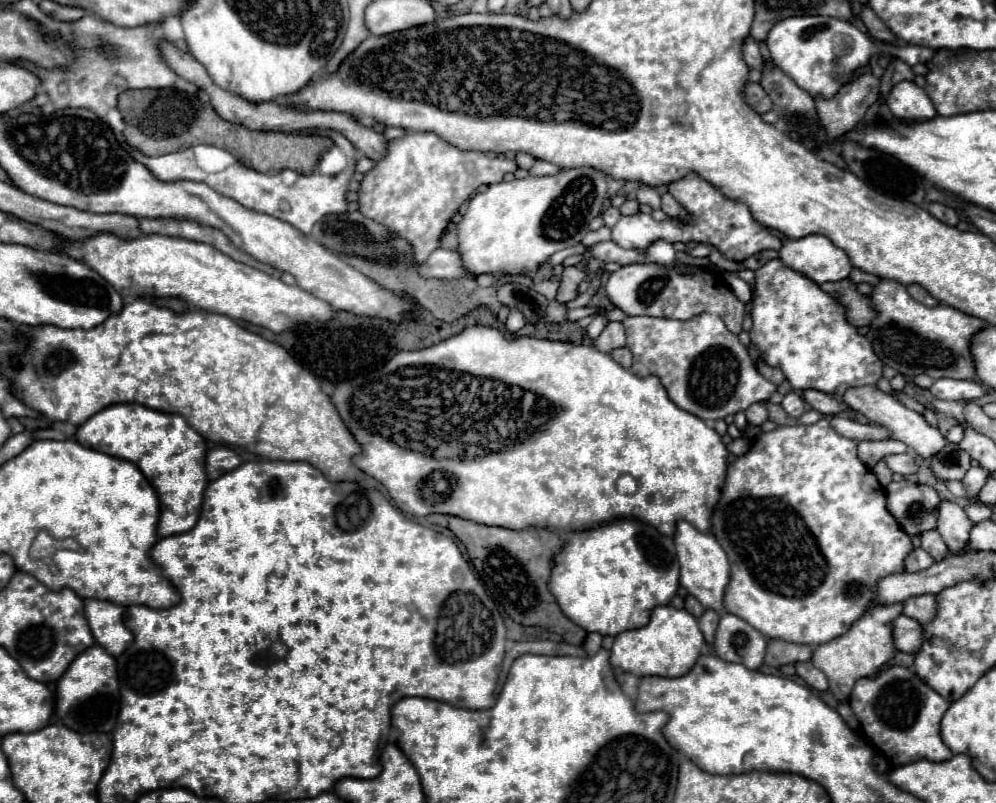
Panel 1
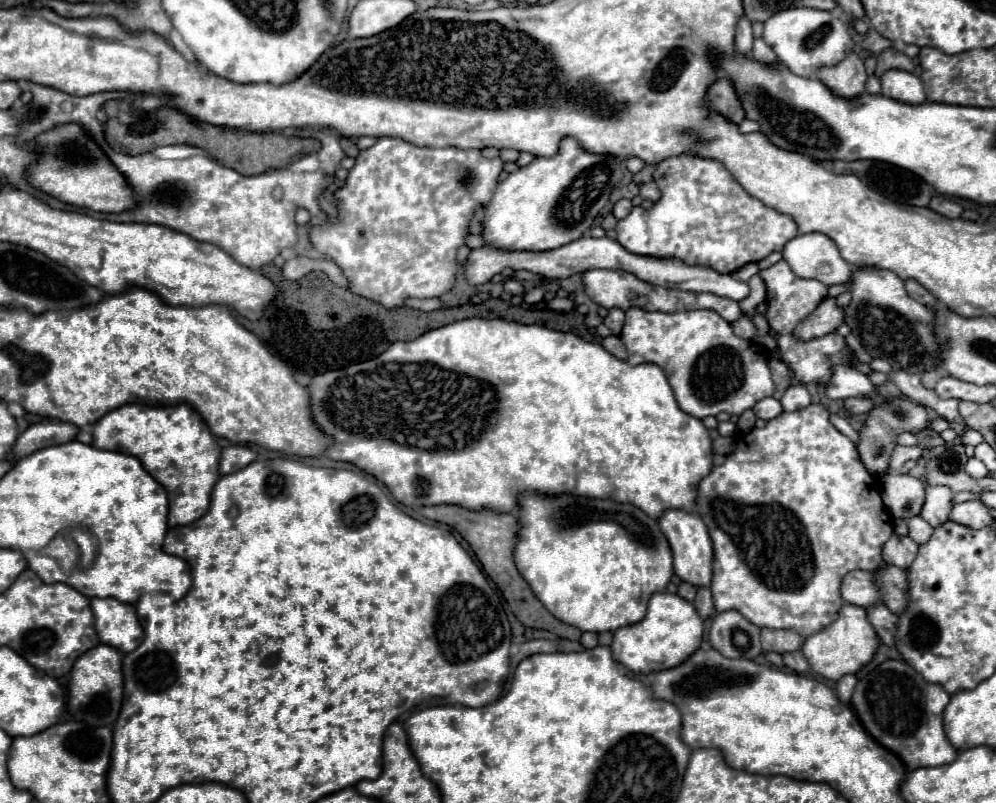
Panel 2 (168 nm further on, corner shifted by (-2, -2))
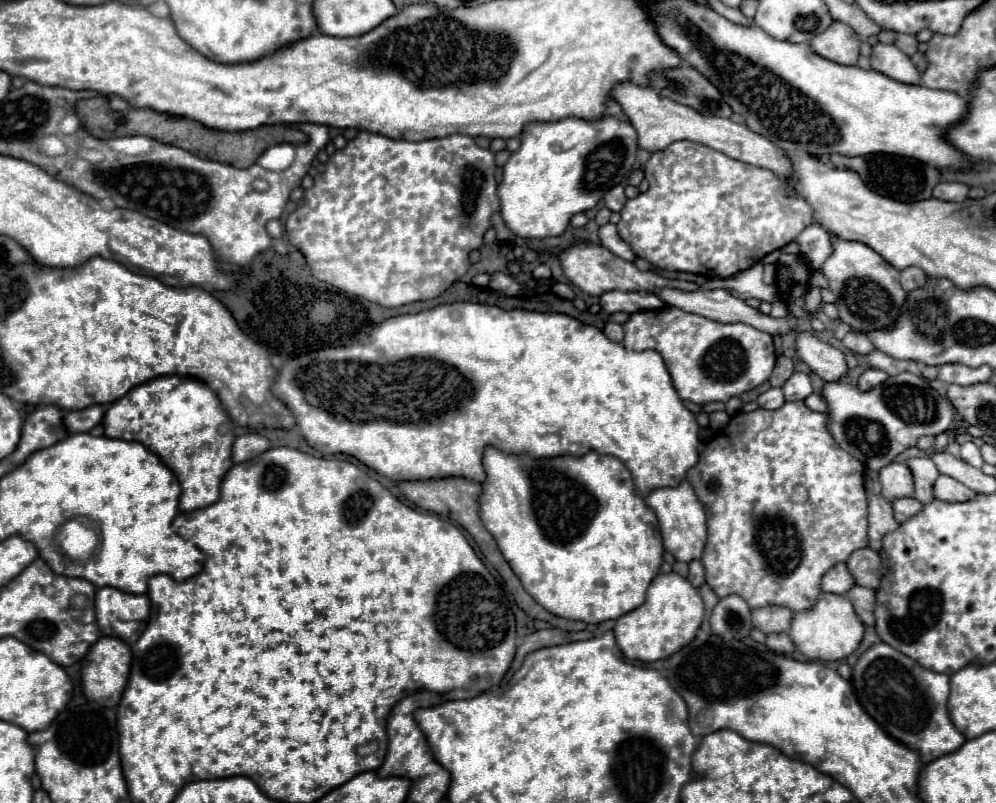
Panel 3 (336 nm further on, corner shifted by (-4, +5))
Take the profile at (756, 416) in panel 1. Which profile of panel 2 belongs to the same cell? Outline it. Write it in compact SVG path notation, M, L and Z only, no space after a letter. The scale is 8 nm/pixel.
M763 398L763 400L759 400L753 406L753 410L755 410L757 418L763 418L763 420L771 420L771 418L775 418L775 416L779 416L783 412L781 402L775 400L775 398Z

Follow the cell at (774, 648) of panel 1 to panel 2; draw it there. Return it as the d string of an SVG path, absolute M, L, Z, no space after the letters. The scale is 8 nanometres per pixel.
M761 628L761 640L763 640L763 652L793 652L801 648L801 636L795 630L771 630L771 628Z

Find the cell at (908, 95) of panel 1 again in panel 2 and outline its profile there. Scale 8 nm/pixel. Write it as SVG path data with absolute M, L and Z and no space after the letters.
M887 70L881 76L881 94L895 100L905 100L907 104L925 102L925 90L921 80L915 74L903 70Z

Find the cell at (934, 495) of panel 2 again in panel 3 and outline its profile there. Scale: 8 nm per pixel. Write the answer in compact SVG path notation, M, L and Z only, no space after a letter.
M915 457L909 459L909 467L913 471L913 479L915 479L915 499L921 501L923 505L935 501L933 495L933 485L935 485L935 477L939 477L939 469L935 469L935 463L929 457Z

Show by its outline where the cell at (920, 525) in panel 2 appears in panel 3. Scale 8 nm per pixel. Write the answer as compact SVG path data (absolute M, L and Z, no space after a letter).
M905 497L905 499L897 499L891 503L893 511L895 511L895 519L899 523L915 517L915 513L919 513L919 509L923 509L923 505L919 501L915 501L913 497Z

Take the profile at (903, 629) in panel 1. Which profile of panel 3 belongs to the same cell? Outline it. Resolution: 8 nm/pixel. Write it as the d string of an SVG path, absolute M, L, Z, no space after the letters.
M855 585L855 587L851 587L851 591L847 591L847 597L853 603L859 619L865 625L875 625L875 605L877 605L875 591Z

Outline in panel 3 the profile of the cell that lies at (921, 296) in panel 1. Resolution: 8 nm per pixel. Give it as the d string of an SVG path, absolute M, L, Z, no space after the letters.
M907 267L907 269L901 271L901 287L903 287L905 291L919 289L919 287L923 287L923 285L927 285L927 275L925 275L921 269L917 269L917 267Z

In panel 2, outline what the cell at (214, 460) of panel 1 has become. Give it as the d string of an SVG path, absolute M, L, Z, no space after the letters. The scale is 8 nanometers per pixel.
M227 446L223 448L221 454L221 474L229 474L229 472L237 472L241 468L245 468L247 464L251 464L257 458L257 452L251 450L249 446Z

